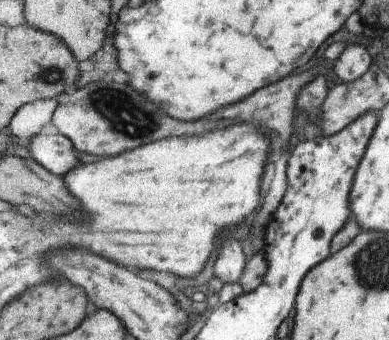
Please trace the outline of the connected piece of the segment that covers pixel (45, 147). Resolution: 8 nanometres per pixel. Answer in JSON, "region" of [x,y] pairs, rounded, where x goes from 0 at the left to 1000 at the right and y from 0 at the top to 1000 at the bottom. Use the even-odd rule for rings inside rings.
{"region":[[[90,397],[72,429],[82,459],[129,503],[162,518],[206,479],[203,435],[167,397]]]}

